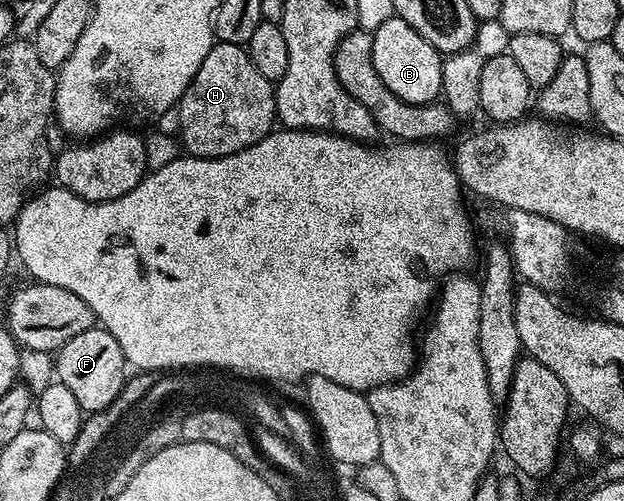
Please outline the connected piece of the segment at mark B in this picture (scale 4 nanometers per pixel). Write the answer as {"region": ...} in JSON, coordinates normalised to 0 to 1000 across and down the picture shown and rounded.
{"region":[[[639,34],[612,42],[606,58],[596,64],[596,128],[612,154],[612,170],[644,194],[644,202],[676,210],[696,206],[707,196],[712,178],[712,118],[705,104],[671,70],[662,54],[651,50]]]}

